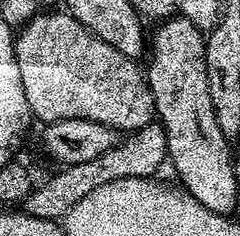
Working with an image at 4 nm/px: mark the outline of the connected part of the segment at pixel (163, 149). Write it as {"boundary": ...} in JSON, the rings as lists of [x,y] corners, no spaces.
{"boundary":[[[151,121],[122,137],[119,144],[111,148],[111,152],[103,152],[103,156],[95,156],[95,160],[87,160],[84,164],[60,167],[56,171],[58,174],[51,175],[46,182],[38,181],[33,191],[24,198],[24,213],[40,218],[64,219],[65,213],[99,184],[114,182],[119,178],[153,178],[156,170],[166,165],[168,157],[165,129],[160,122]]]}

